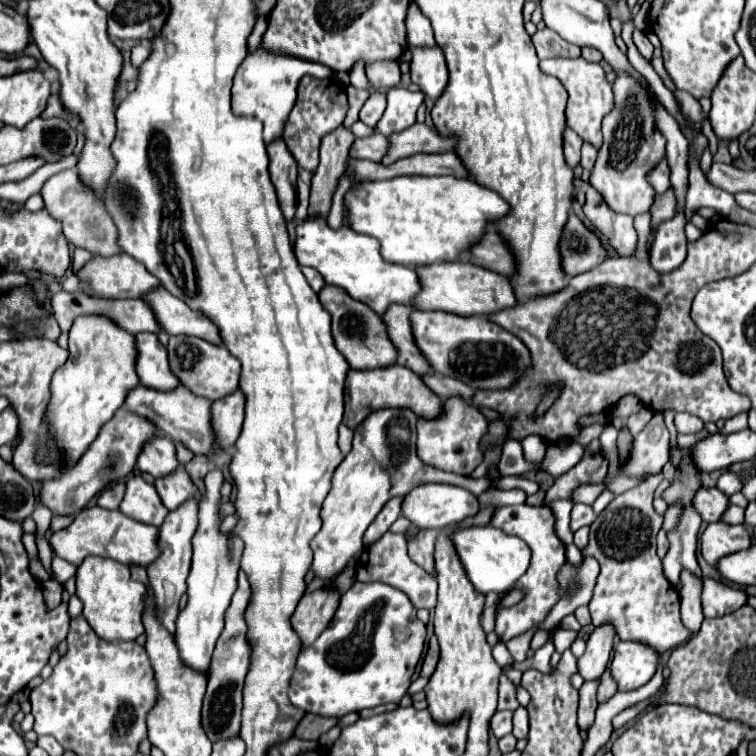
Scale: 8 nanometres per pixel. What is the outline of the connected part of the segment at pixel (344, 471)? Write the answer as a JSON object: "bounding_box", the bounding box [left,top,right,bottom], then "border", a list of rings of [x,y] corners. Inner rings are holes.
{"bounding_box":[312,408,490,578],"border":[[[382,408],[372,412],[360,426],[354,428],[354,442],[348,456],[336,468],[332,478],[332,490],[322,506],[322,530],[314,538],[314,564],[312,570],[320,578],[330,578],[338,574],[346,562],[362,550],[362,536],[372,524],[382,506],[394,496],[406,496],[412,488],[426,482],[446,482],[470,490],[474,496],[488,490],[490,482],[486,478],[472,480],[468,476],[440,472],[428,468],[416,456],[416,414],[408,408]],[[402,450],[406,458],[402,456]]]}

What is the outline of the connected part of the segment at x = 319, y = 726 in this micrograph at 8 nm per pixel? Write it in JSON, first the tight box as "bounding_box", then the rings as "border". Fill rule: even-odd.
{"bounding_box":[296,714,338,740],"border":[[[306,714],[302,724],[296,728],[296,738],[302,740],[318,740],[324,732],[334,728],[338,724],[338,718],[328,718],[328,716],[318,716],[318,714]]]}

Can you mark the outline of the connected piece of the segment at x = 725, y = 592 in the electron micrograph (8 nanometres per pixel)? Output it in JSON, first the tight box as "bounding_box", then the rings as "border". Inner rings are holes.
{"bounding_box":[702,578,746,618],"border":[[[704,578],[702,588],[702,610],[706,618],[730,614],[746,604],[746,592],[712,578]]]}

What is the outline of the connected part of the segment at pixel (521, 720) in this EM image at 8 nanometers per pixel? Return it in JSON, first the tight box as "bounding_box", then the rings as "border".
{"bounding_box":[512,706,528,740],"border":[[[520,706],[516,712],[514,712],[514,730],[512,734],[516,736],[516,740],[522,740],[528,736],[528,712],[524,706]]]}

